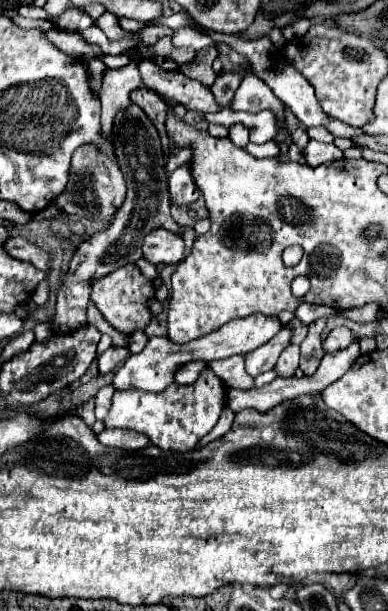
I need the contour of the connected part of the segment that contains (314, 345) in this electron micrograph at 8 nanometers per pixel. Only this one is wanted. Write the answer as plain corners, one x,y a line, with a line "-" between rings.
320,318
309,325
308,335
300,345
299,367
303,369
305,375
313,375
323,359
323,349
321,349
321,333
326,325
326,319

